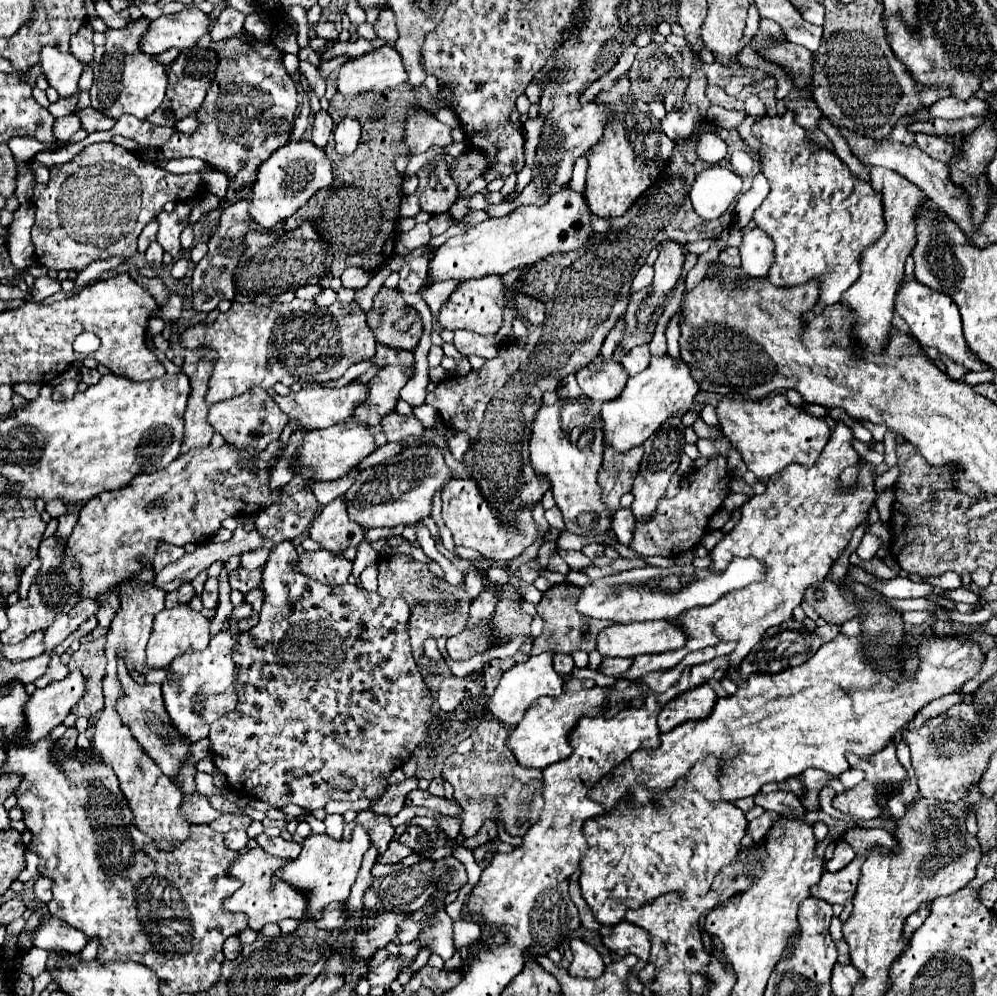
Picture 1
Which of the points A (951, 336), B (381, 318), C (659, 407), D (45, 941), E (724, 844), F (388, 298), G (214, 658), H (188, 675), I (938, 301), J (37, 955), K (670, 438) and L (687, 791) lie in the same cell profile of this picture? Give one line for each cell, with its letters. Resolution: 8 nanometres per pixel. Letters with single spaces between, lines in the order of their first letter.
A I
B F
C
D
E L
G H
J
K

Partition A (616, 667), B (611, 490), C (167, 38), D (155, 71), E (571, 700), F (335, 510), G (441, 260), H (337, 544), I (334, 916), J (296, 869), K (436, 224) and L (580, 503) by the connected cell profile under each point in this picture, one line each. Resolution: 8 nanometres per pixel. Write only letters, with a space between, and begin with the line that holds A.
A
B
C
D
E
F H
G
I
J
K
L

